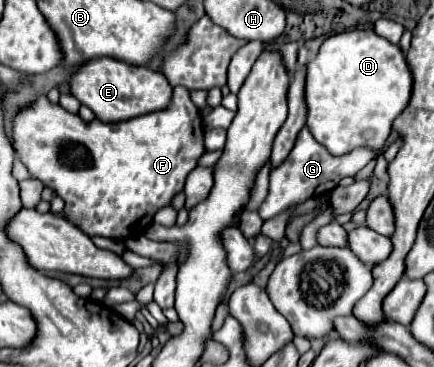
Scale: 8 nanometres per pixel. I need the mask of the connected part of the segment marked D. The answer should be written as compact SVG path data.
M346 30L326 38L314 60L306 64L306 128L330 154L342 156L354 150L354 146L366 146L378 152L392 132L394 118L408 106L412 92L410 68L404 54L396 44L378 36L374 30Z

